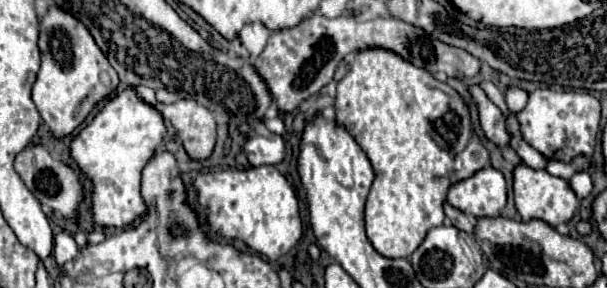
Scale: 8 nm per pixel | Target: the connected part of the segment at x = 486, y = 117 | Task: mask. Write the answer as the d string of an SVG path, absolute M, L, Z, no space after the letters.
M473 85L471 87L471 95L473 99L477 101L477 107L479 107L479 121L481 121L481 127L487 135L487 139L495 145L505 145L509 143L509 133L505 129L505 117L501 115L499 107L495 103L491 103L491 99L483 93L481 87Z

